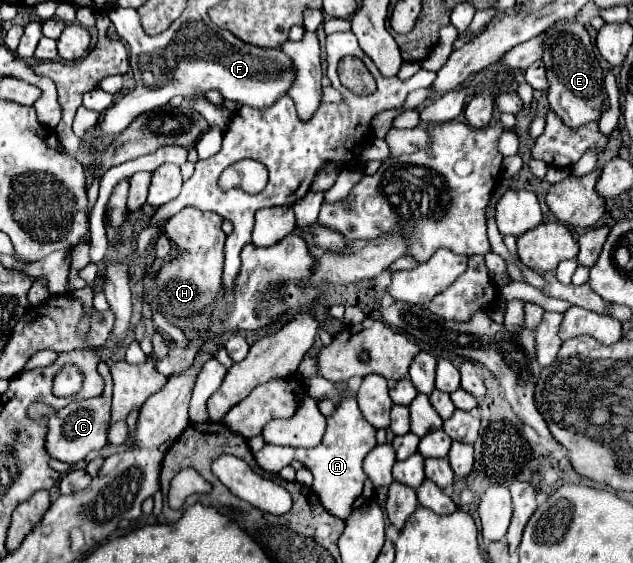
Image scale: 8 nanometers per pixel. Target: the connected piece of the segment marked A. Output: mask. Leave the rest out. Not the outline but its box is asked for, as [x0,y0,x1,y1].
[257,396,375,520]

